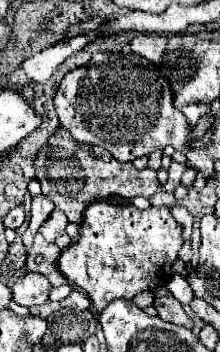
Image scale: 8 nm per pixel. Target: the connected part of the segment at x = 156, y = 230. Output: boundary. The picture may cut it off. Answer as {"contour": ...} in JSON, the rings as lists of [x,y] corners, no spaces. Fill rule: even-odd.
{"contour":[[[94,201],[84,211],[78,241],[62,249],[58,269],[80,291],[88,295],[92,307],[102,313],[114,299],[134,299],[140,291],[154,291],[172,277],[172,263],[182,247],[184,227],[176,223],[166,207],[148,207],[144,211],[134,205],[112,205]]]}

